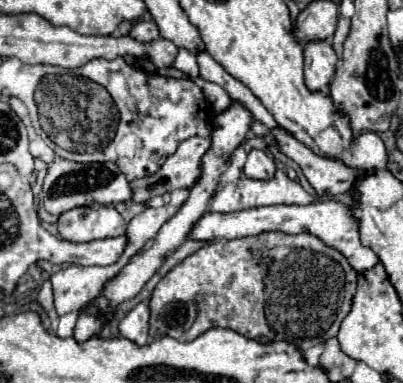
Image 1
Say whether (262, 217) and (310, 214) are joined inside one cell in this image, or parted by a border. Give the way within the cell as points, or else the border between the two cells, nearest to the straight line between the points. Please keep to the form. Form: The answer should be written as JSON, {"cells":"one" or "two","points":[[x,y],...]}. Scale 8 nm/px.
{"cells":"one","points":[[285,211]]}

